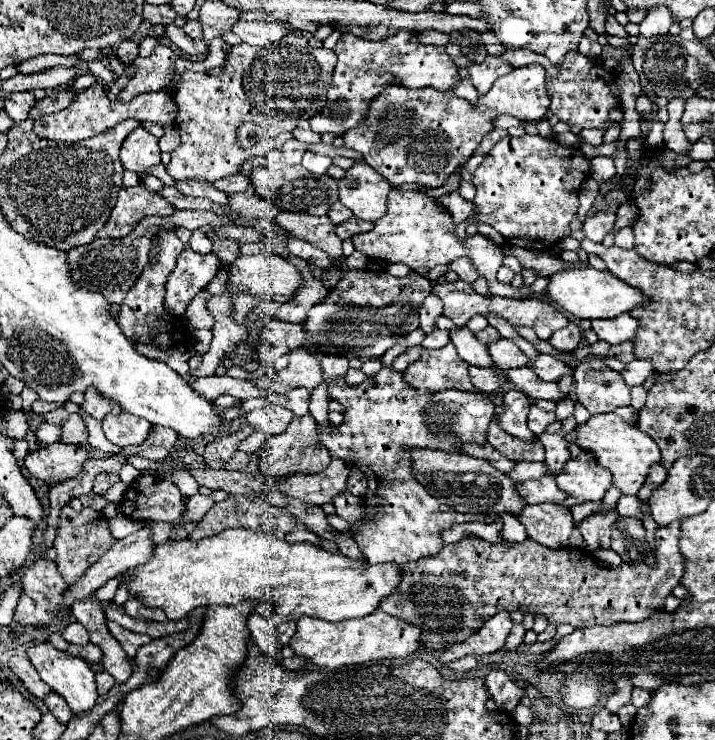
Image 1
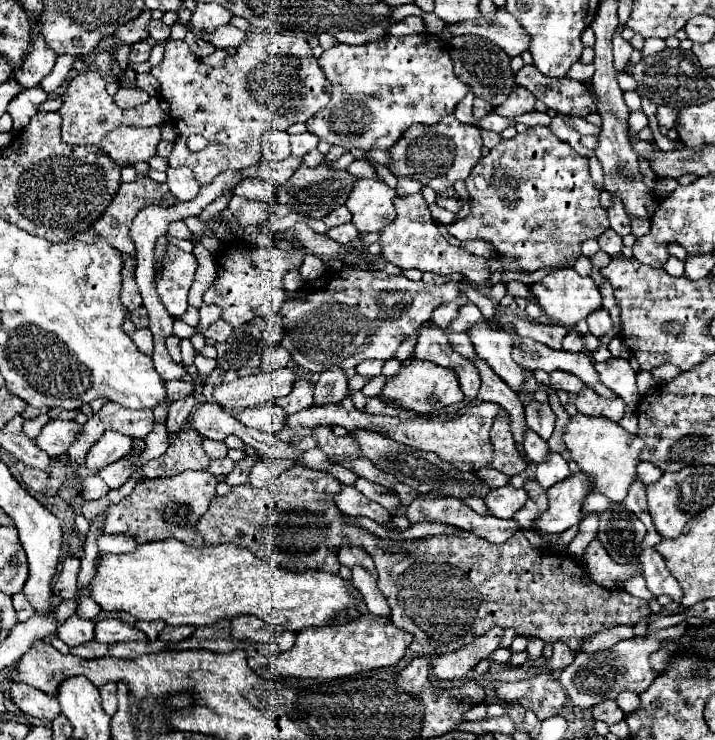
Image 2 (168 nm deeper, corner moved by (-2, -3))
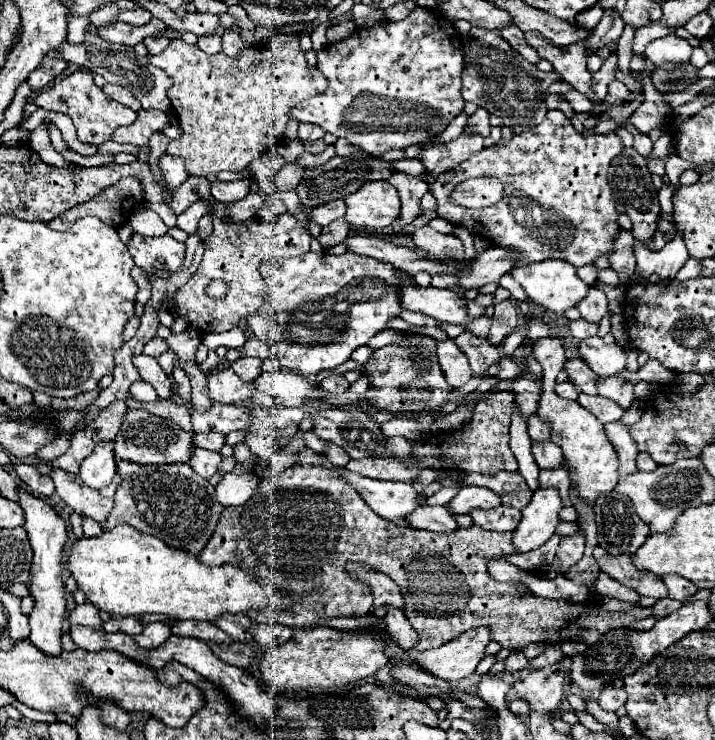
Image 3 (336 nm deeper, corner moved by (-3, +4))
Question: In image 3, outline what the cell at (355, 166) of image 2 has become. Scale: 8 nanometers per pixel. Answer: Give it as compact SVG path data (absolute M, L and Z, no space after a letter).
M393 173L389 183L399 191L401 197L401 225L409 225L421 213L421 197L429 191L429 185L421 177L409 177L405 173Z

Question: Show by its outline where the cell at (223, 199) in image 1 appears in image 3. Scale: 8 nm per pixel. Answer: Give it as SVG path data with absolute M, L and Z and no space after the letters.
M165 153L163 159L159 159L159 169L171 189L177 189L189 177L189 173L185 169L185 161L181 157L173 157L169 153Z

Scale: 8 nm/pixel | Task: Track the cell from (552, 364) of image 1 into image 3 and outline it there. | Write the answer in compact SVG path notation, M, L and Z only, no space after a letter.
M569 359L569 361L565 361L565 371L569 375L569 381L575 387L579 387L579 391L589 393L589 395L597 395L595 381L599 381L601 377L595 375L581 359Z

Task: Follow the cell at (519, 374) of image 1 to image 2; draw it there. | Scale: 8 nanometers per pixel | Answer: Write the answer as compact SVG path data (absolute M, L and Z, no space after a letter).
M480 320L474 328L470 328L470 340L474 344L476 354L486 360L492 370L518 394L524 394L522 386L528 378L528 372L522 370L512 358L510 350L514 344L514 334L504 330L490 330L486 320Z

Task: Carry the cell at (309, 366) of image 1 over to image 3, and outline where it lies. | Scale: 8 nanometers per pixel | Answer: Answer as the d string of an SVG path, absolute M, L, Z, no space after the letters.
M219 371L207 375L207 395L211 401L217 403L243 403L251 399L253 385L243 383L235 371Z

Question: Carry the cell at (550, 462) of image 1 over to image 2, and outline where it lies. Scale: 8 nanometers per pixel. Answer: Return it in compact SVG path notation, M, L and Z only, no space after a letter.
M548 452L548 458L544 462L540 462L538 470L536 470L536 480L540 482L540 486L544 490L548 490L550 486L554 486L556 482L560 482L568 476L570 476L568 462L558 452Z

